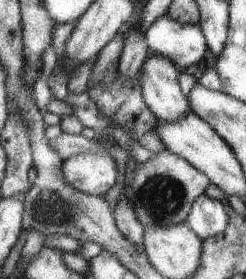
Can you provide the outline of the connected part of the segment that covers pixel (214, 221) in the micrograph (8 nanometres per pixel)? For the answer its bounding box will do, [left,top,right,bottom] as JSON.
[187,194,230,239]

